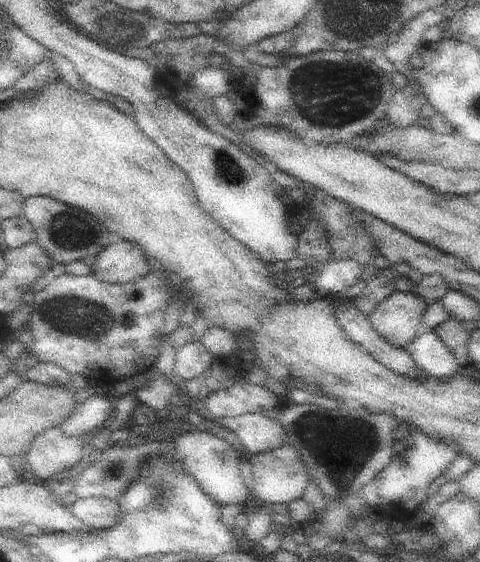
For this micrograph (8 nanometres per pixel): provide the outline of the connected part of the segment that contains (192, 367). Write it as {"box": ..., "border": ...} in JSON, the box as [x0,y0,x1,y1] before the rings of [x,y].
{"box":[175,341,213,381],"border":[[[200,341],[188,343],[183,349],[175,348],[175,377],[180,381],[191,380],[211,370],[213,355]]]}

